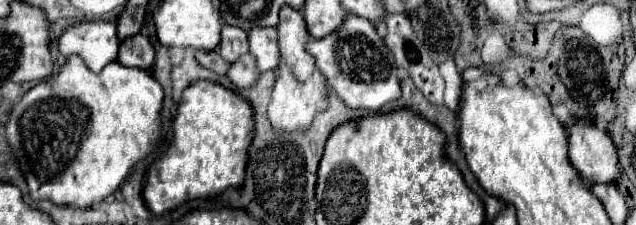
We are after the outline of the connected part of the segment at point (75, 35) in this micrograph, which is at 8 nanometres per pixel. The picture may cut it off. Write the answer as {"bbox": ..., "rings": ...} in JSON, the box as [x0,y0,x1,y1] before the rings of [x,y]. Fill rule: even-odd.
{"bbox":[59,21,119,73],"rings":[[[91,21],[67,27],[59,37],[59,51],[69,55],[79,55],[87,69],[99,73],[107,63],[115,61],[119,49],[119,39],[115,37],[115,23],[111,21]]]}

